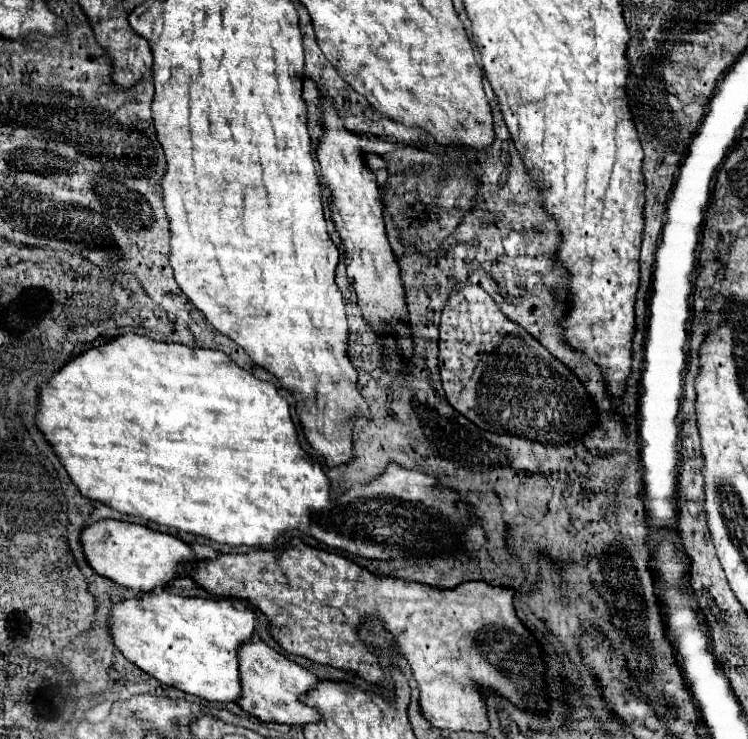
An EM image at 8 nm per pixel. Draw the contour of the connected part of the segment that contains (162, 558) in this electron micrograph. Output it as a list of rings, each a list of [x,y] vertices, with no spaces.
[[[116,519],[86,525],[80,533],[80,543],[88,565],[98,575],[136,591],[152,591],[156,587],[164,587],[180,573],[184,563],[196,561],[192,549],[184,541],[168,533],[152,531],[138,523],[126,523]]]

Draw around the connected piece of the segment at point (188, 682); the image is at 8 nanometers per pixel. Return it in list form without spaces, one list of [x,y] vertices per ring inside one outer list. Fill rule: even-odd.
[[[152,591],[152,593],[144,593],[142,597],[132,597],[132,599],[126,599],[126,601],[120,601],[118,605],[114,605],[114,609],[110,611],[110,635],[114,639],[114,645],[120,649],[120,653],[132,661],[134,665],[138,665],[142,671],[146,671],[148,675],[152,675],[154,679],[162,681],[164,685],[172,685],[184,693],[190,693],[190,695],[196,695],[196,697],[202,697],[202,699],[208,699],[208,701],[222,701],[222,703],[228,703],[228,701],[238,701],[240,697],[240,671],[238,671],[238,657],[236,657],[236,649],[244,643],[244,641],[250,641],[254,639],[254,621],[256,621],[256,615],[254,611],[246,606],[244,601],[235,598],[220,598],[220,599],[207,599],[202,597],[180,597],[180,595],[174,595],[174,593],[168,593],[168,591]]]

